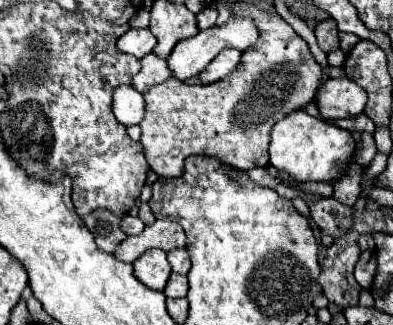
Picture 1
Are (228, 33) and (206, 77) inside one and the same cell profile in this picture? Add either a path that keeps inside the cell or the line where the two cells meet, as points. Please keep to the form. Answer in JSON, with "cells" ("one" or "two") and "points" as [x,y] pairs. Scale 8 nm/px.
{"cells":"two","points":[[198,76],[217,57],[217,54],[219,54],[221,50],[224,50],[225,48],[234,48],[240,50],[242,53]]}

